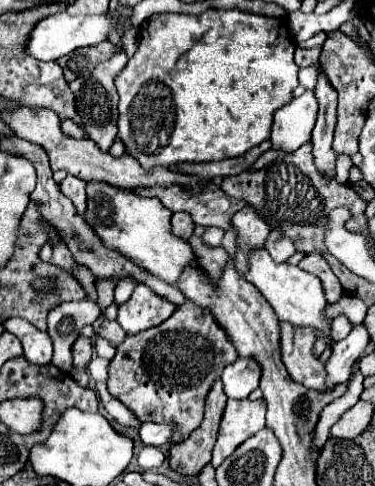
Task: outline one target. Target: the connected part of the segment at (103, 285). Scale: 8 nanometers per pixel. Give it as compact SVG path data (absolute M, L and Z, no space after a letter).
M98 279L96 281L96 291L98 291L98 305L102 305L102 315L104 315L104 309L114 301L114 287L116 287L116 281L108 281L108 279Z

